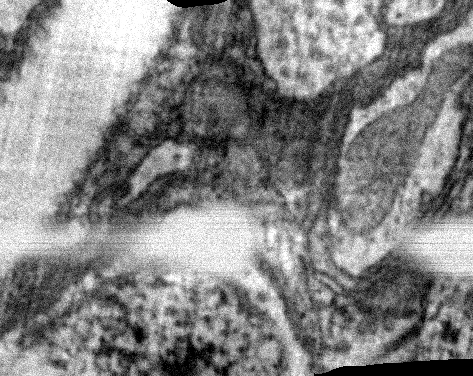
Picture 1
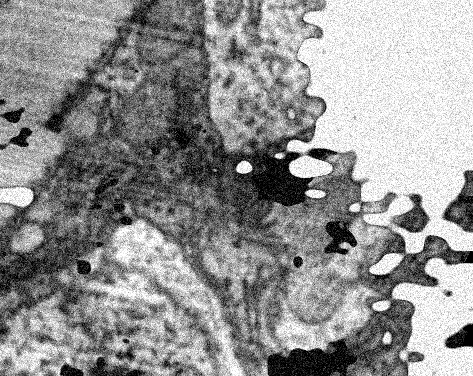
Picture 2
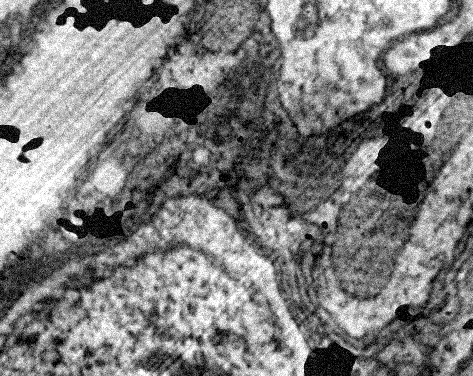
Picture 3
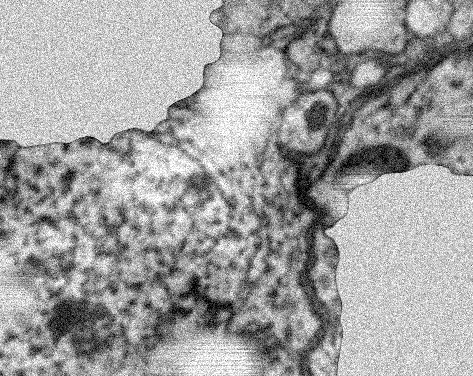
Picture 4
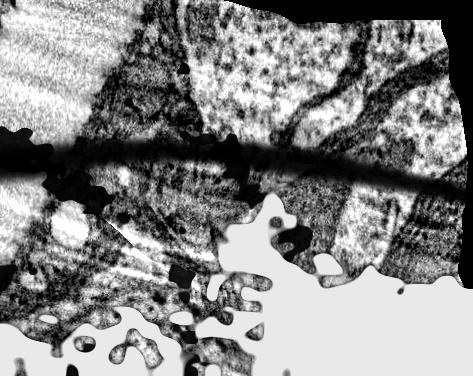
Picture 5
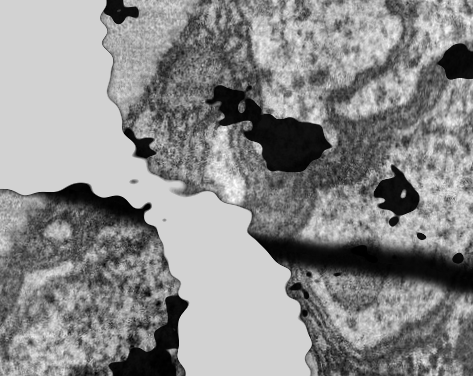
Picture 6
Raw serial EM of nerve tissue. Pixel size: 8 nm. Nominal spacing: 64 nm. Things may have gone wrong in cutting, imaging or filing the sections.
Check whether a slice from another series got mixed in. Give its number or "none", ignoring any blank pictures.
4

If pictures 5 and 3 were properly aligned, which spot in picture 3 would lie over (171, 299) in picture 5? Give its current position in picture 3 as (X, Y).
(207, 256)

